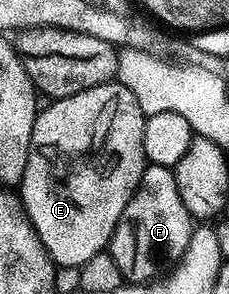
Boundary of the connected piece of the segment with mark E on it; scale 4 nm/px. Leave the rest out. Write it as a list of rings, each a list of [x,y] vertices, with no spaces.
[[[117,82],[92,86],[88,90],[80,90],[80,94],[72,94],[68,98],[50,100],[47,105],[47,108],[45,105],[39,111],[34,123],[30,153],[28,154],[28,166],[24,166],[24,174],[20,185],[20,199],[22,207],[26,209],[26,217],[32,222],[32,226],[36,230],[40,242],[45,246],[50,259],[54,261],[55,265],[62,267],[63,264],[66,268],[77,270],[81,268],[84,262],[88,262],[88,258],[92,258],[109,245],[112,234],[124,214],[124,206],[128,206],[132,194],[140,186],[140,178],[144,174],[148,163],[144,154],[144,126],[146,125],[147,116],[140,110],[140,105],[136,103],[132,90],[128,90],[123,84]]]

